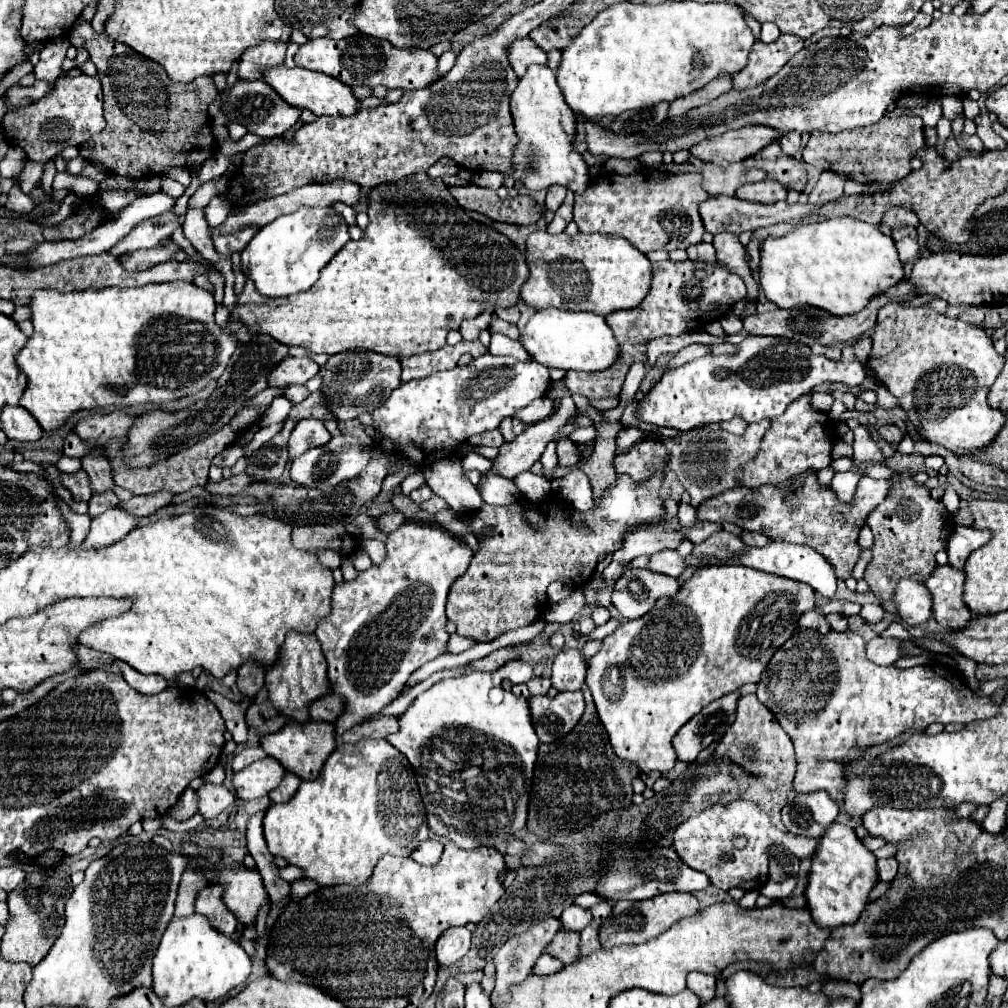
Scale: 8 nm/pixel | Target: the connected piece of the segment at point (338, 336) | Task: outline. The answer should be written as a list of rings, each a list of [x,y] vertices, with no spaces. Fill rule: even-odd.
[[[414,174],[414,176],[406,176],[400,182],[394,182],[390,186],[376,186],[372,188],[370,196],[368,196],[368,216],[370,216],[370,224],[368,228],[364,228],[362,238],[360,240],[350,240],[334,258],[330,264],[326,264],[326,270],[322,270],[320,280],[302,294],[290,296],[290,298],[266,298],[262,294],[258,294],[254,282],[246,276],[246,284],[242,288],[242,292],[238,294],[238,300],[230,312],[230,318],[238,318],[246,328],[258,326],[262,334],[274,336],[280,344],[286,346],[302,346],[308,348],[310,352],[324,352],[324,354],[338,354],[344,350],[354,350],[354,348],[362,348],[362,350],[372,350],[372,352],[380,352],[380,354],[388,354],[388,356],[414,356],[414,354],[422,354],[422,352],[430,352],[430,350],[438,350],[446,344],[446,334],[450,330],[458,330],[462,320],[468,318],[476,318],[478,314],[482,314],[484,310],[502,306],[508,308],[512,304],[516,304],[516,300],[520,298],[520,288],[528,278],[528,266],[524,260],[524,254],[518,252],[518,248],[500,232],[496,232],[494,228],[480,224],[476,220],[472,220],[470,216],[466,216],[466,212],[460,208],[460,204],[452,198],[452,194],[446,190],[444,182],[440,178],[430,178],[428,174]]]

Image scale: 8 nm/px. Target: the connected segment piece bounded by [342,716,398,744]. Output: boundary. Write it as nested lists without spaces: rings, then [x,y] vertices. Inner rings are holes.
[[[380,716],[380,718],[374,718],[370,722],[362,722],[354,728],[350,728],[348,732],[342,734],[342,740],[344,742],[358,742],[360,738],[384,738],[386,734],[398,730],[398,718],[394,716]]]

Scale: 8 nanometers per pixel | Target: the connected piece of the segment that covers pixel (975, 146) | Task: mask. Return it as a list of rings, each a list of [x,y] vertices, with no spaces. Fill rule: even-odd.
[[[954,134],[954,138],[956,138],[956,142],[958,142],[958,146],[960,148],[964,148],[964,150],[970,150],[972,154],[980,154],[982,150],[984,150],[984,146],[982,146],[982,142],[980,142],[980,138],[974,134],[974,136],[968,136],[968,134]]]

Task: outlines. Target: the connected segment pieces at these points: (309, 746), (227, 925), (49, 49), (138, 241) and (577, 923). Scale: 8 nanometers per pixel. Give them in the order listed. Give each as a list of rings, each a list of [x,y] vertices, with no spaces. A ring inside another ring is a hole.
[[[306,720],[306,722],[288,722],[284,728],[280,728],[274,734],[266,734],[260,740],[260,746],[268,752],[268,756],[276,758],[286,770],[292,774],[298,774],[302,780],[306,778],[316,778],[318,770],[330,756],[330,752],[336,748],[336,738],[334,738],[334,726],[328,722],[316,722],[316,720]]]
[[[206,886],[196,898],[196,912],[204,914],[214,928],[232,934],[238,926],[236,916],[222,902],[222,888],[220,886]]]
[[[52,40],[42,52],[40,62],[34,66],[36,80],[56,80],[62,74],[62,60],[66,58],[66,42]]]
[[[166,212],[154,218],[148,218],[146,222],[140,222],[138,228],[134,228],[128,236],[124,236],[118,244],[114,244],[108,252],[116,258],[130,250],[140,250],[140,248],[154,248],[160,246],[166,238],[170,238],[176,228],[184,224],[184,216],[176,216],[174,212]]]
[[[568,906],[562,916],[560,916],[560,922],[562,922],[562,928],[564,930],[572,930],[572,932],[580,932],[588,926],[590,922],[590,912],[586,908],[580,908],[580,906]]]

